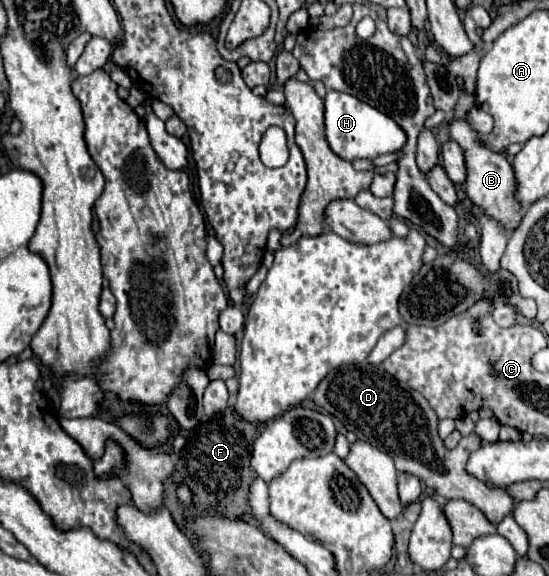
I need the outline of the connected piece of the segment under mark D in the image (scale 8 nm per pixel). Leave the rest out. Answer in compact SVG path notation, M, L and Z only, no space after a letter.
M364 362L332 370L318 384L312 400L322 412L338 418L358 440L366 440L386 452L394 460L398 472L418 476L436 496L446 500L466 500L482 510L492 524L498 524L508 512L512 512L514 500L504 490L492 490L466 472L470 452L476 452L484 440L478 434L468 434L456 448L448 450L438 436L438 420L426 398L406 382L398 382L382 366Z

